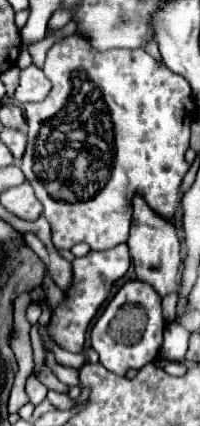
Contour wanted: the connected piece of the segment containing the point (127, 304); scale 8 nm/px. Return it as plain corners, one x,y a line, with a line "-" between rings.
125,281
93,325
91,347
99,353
101,365
117,375
125,375
129,369
141,369
157,357
163,343
163,331
165,321
161,317
161,297
151,287
145,287
145,283

